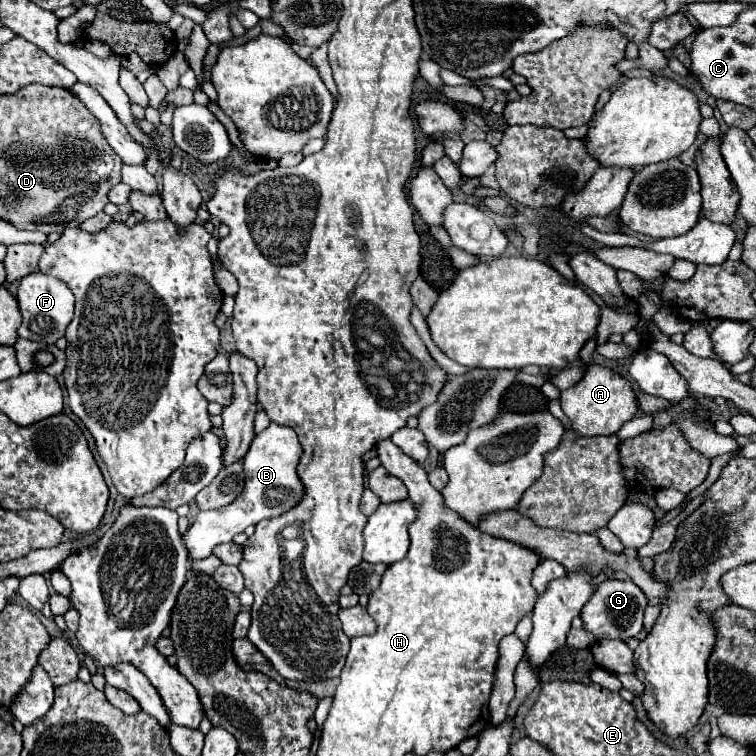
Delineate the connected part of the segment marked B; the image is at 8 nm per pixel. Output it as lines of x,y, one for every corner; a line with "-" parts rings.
269,424
259,436
255,436
249,452
243,458
245,466
245,488
241,496
229,506
223,506
219,510
199,512
195,522
181,532
181,542
185,544
191,560
203,560
213,554
213,548
221,542
231,542
231,538
239,532
245,532
247,526
255,526
261,520
281,516
285,510
291,510
293,506
303,500
305,486
301,484
301,478
297,476
297,464
301,460
301,444
297,440
297,434
289,426
277,426

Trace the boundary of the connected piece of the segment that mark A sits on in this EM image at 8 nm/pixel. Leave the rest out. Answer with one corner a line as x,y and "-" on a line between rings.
589,364
585,368
585,376
573,388
561,392
561,408
573,424
573,430
579,436
609,436
617,434
625,422
635,418
637,414
637,396
627,378
613,372
601,364

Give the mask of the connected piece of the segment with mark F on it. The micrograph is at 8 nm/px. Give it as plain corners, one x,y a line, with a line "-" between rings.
41,272
29,274
19,280
17,302
19,302
19,310
23,314
23,324
19,328
21,338
55,344
59,338
65,336
65,328
73,318
75,298
73,298
73,292
61,280
45,276

